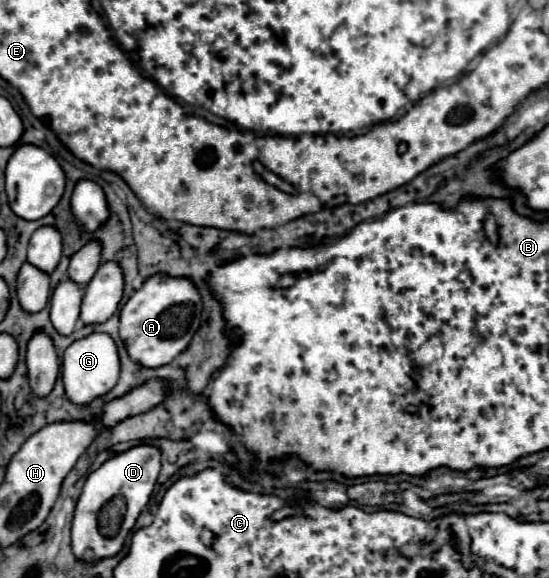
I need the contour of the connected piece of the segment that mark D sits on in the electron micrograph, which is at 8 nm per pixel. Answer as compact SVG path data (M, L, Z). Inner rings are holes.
M137 445L131 447L111 459L107 459L99 469L95 469L81 491L81 497L77 501L77 509L75 509L75 517L73 517L73 525L71 525L71 545L73 545L73 553L75 555L83 555L83 561L97 561L101 557L113 557L125 543L127 533L131 531L131 527L135 525L139 513L143 511L143 507L149 503L151 491L155 487L155 481L159 477L161 471L161 455L159 449L155 445ZM115 495L123 495L127 501L127 511L125 511L125 519L121 523L121 529L115 537L105 537L99 531L99 523L97 523L97 515L99 509L103 507L105 501L109 501Z

